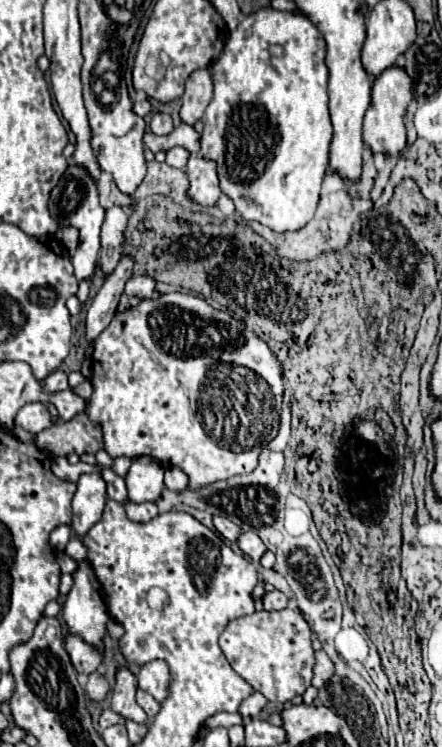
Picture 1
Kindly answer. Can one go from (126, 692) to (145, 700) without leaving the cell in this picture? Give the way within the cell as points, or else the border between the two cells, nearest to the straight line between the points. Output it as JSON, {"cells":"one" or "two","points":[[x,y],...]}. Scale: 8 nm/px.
{"cells":"two","points":[[137,688],[136,701],[138,702],[138,705],[140,705],[140,707],[142,707],[142,709],[146,712],[146,715],[149,717],[150,721]]}

